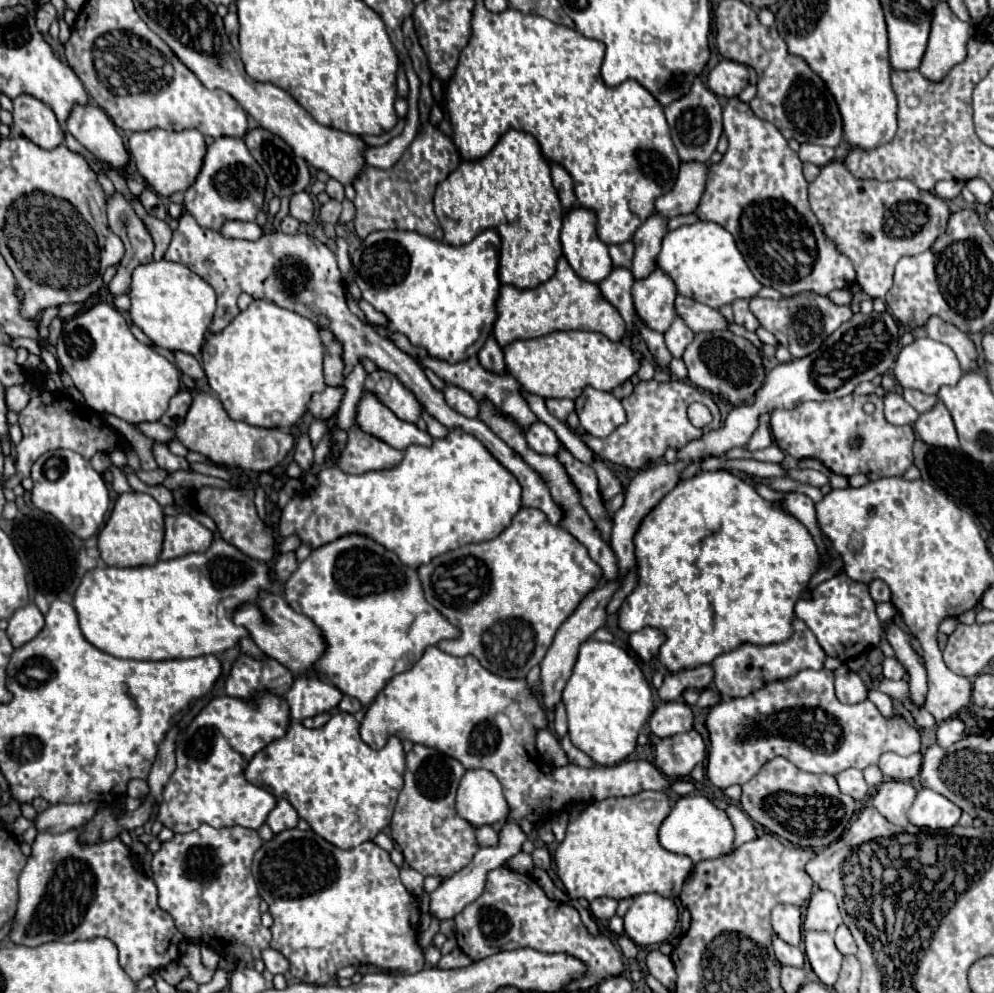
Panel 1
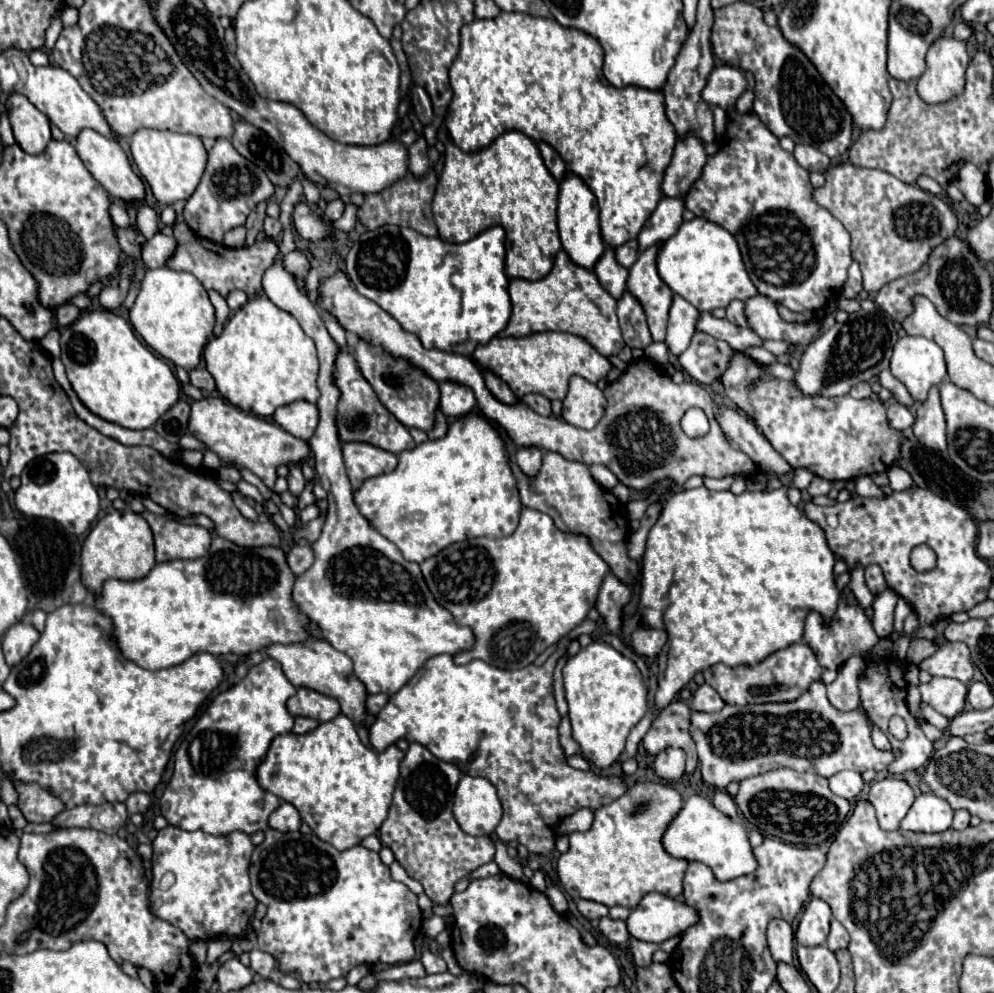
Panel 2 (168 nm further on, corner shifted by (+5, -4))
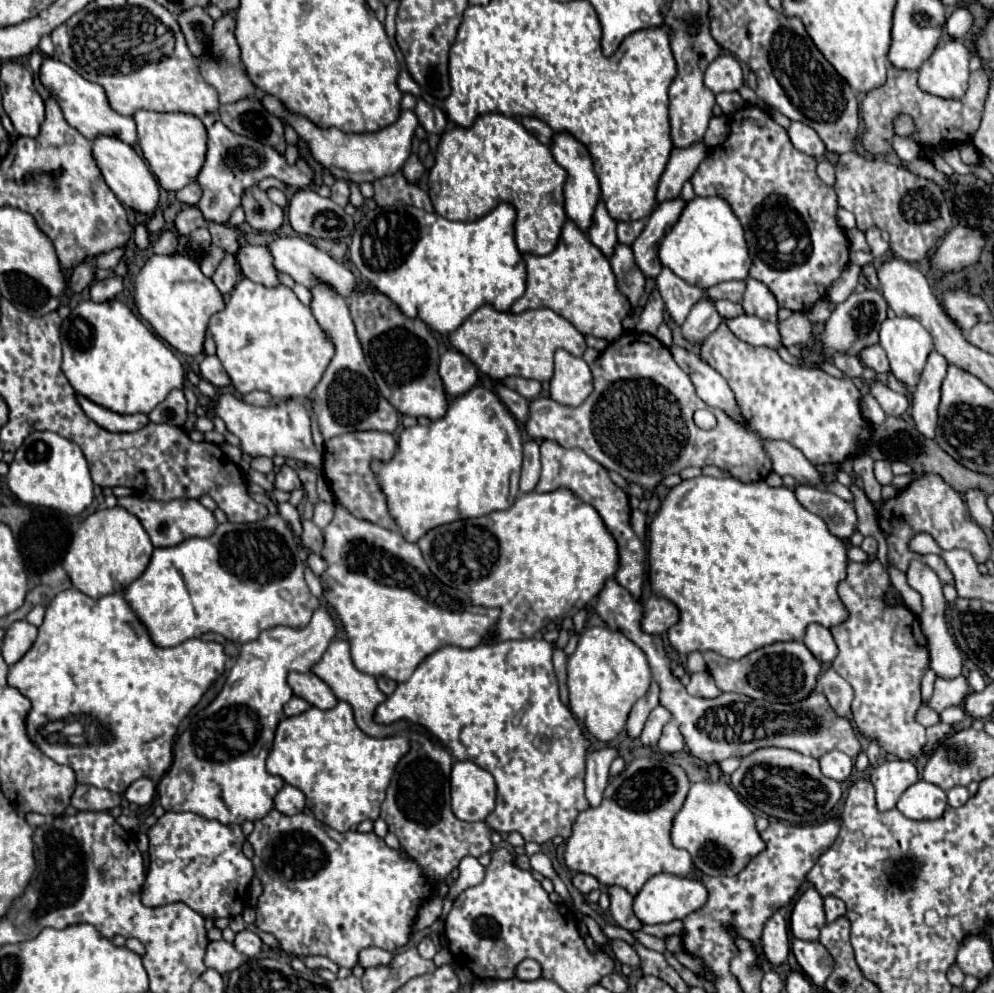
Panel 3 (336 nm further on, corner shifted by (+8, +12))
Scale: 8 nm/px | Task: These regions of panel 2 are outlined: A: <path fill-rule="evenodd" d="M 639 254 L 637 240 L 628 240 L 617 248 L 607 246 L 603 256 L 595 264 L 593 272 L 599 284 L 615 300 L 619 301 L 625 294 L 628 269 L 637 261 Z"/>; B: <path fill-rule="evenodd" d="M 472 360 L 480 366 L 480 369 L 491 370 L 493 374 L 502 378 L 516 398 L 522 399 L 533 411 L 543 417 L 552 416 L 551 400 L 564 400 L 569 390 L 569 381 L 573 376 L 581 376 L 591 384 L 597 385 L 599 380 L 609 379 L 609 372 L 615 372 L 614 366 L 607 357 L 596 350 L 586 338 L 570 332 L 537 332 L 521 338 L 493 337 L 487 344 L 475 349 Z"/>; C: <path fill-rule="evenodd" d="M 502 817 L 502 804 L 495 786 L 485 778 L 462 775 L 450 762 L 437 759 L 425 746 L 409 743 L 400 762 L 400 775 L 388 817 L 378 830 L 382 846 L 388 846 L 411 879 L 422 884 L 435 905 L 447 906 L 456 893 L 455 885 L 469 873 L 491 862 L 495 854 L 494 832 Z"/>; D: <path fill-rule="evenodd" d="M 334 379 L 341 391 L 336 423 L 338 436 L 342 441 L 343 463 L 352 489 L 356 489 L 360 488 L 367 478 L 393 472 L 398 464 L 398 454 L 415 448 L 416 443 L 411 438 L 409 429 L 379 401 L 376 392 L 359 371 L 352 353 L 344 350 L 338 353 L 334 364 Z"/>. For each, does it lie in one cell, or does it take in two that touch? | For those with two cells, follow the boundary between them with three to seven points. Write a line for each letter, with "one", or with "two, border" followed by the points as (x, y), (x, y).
A: two, border (614, 248), (613, 254), (616, 261), (627, 269)
B: two, border (522, 399), (527, 393), (536, 392), (550, 400)
C: two, border (462, 775), (453, 792), (452, 816), (467, 833), (492, 837)
D: two, border (342, 443), (345, 441), (366, 441), (397, 455)

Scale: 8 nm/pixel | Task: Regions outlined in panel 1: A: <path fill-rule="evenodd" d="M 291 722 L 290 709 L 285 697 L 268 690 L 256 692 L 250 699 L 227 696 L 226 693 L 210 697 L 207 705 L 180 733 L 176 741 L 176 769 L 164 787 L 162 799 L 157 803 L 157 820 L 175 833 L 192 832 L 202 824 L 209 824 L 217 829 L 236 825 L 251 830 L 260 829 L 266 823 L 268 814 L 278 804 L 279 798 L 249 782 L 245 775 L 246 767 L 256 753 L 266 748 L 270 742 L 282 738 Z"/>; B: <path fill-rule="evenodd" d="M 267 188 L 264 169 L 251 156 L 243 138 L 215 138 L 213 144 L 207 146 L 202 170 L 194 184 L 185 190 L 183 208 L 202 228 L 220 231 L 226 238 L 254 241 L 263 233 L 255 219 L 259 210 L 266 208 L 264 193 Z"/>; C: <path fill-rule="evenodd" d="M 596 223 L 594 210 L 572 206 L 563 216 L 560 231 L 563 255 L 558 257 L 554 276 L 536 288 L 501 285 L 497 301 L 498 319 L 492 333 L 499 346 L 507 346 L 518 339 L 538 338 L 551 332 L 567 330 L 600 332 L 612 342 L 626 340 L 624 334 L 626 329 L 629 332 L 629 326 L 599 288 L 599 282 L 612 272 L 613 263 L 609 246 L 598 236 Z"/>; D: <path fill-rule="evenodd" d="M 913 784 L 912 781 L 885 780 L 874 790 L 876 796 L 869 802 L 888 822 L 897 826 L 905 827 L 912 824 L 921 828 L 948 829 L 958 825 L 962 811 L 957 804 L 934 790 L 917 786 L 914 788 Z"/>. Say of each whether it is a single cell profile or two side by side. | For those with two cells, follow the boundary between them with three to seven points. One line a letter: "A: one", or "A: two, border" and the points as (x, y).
A: one
B: two, border (254, 221), (232, 219), (227, 221), (220, 230)
C: two, border (564, 255), (569, 265), (581, 277), (598, 284)
D: two, border (918, 788), (906, 813), (909, 823)

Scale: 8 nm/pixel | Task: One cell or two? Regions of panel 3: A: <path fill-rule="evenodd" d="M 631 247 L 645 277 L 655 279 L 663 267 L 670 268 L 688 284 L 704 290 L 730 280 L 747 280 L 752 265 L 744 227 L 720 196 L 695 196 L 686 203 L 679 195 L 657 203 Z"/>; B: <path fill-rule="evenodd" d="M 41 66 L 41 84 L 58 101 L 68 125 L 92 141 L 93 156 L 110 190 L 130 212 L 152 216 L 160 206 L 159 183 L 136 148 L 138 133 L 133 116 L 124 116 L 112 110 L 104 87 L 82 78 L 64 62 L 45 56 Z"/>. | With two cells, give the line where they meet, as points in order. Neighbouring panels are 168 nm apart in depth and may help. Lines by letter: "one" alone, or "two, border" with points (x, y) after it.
A: two, border (687, 203), (659, 241), (657, 253), (663, 266)
B: two, border (92, 141), (99, 135), (108, 135), (117, 137), (135, 147)

